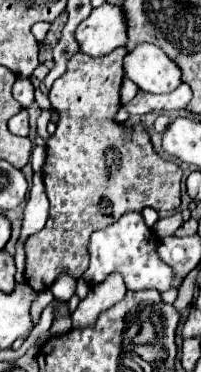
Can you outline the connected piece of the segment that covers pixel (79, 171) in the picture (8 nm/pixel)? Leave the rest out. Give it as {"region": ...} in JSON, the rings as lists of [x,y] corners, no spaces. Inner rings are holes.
{"region":[[[118,47],[114,49],[112,53],[108,55],[102,55],[102,57],[90,57],[90,55],[84,55],[84,53],[76,53],[70,61],[68,61],[68,69],[66,73],[56,79],[54,87],[52,87],[52,95],[50,95],[50,103],[52,107],[58,111],[60,119],[58,119],[58,127],[56,127],[56,133],[48,139],[46,143],[46,163],[42,167],[42,173],[44,173],[44,185],[46,185],[46,195],[50,199],[50,215],[48,215],[48,221],[46,221],[46,227],[28,237],[26,241],[26,271],[24,271],[24,277],[26,277],[26,283],[32,285],[34,291],[48,291],[52,287],[52,283],[62,275],[62,273],[68,273],[70,277],[78,279],[86,269],[88,269],[88,241],[90,241],[90,235],[98,229],[104,229],[108,225],[112,225],[114,221],[120,219],[120,215],[128,213],[128,211],[136,211],[140,213],[144,207],[152,207],[156,211],[176,211],[180,207],[180,179],[182,179],[182,169],[172,163],[172,161],[164,161],[158,153],[152,153],[152,155],[146,155],[146,135],[148,131],[144,127],[126,127],[126,125],[120,125],[118,121],[114,121],[110,115],[104,115],[104,113],[118,113],[120,109],[120,85],[122,85],[122,79],[124,79],[124,69],[122,69],[122,59],[128,51],[124,47]]]}

